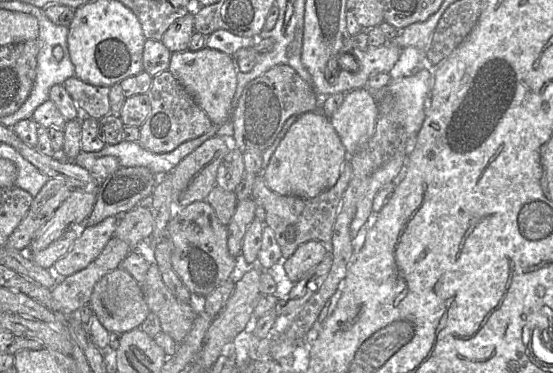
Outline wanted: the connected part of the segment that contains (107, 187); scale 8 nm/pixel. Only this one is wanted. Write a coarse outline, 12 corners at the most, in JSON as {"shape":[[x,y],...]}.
{"shape":[[119,167],[100,180],[85,225],[148,203],[160,175]]}

